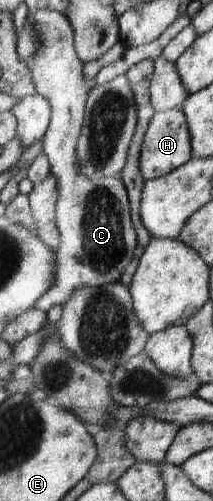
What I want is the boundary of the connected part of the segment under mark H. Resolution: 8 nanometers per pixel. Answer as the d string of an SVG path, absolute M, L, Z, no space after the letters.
M182 108L157 112L150 121L140 153L140 168L147 181L160 178L184 166L193 158L189 120Z

